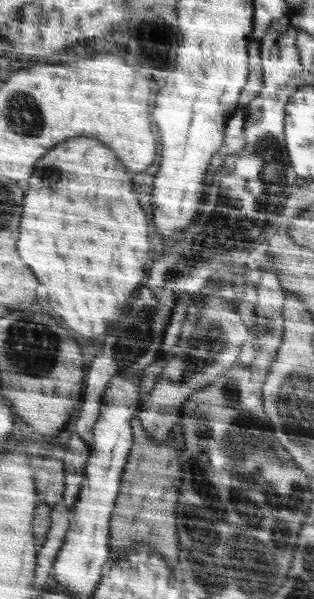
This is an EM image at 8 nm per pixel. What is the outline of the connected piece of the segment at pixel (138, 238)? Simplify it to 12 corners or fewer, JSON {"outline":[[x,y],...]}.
{"outline":[[116,154],[36,167],[20,254],[80,334],[144,278],[148,220]]}

